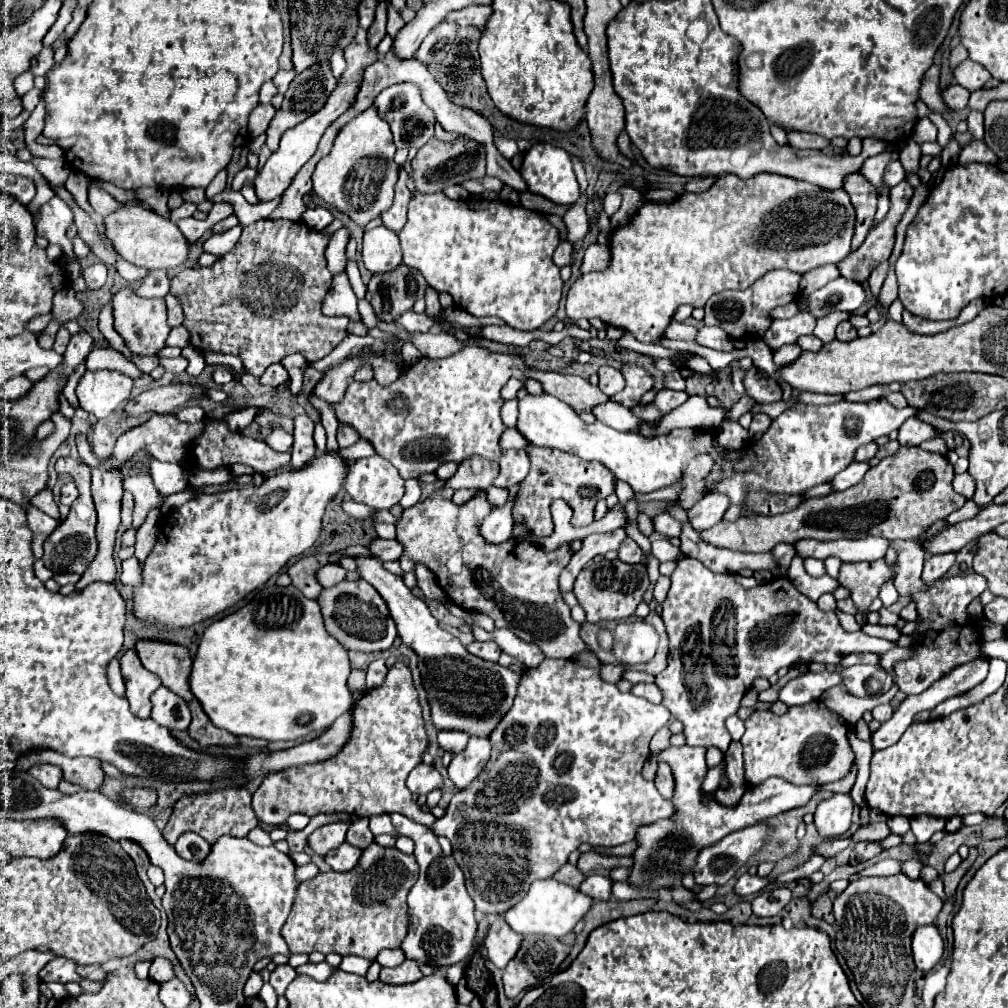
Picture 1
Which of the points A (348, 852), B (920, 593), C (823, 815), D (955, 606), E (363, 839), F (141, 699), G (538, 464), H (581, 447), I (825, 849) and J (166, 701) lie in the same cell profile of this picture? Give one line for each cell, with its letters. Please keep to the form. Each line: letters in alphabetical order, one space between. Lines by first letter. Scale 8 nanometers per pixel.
A
B D
C
E
F
G
H
I
J

